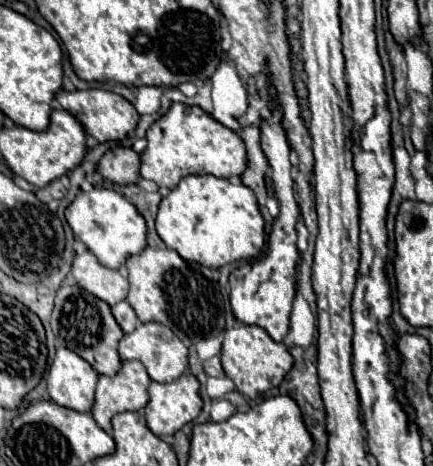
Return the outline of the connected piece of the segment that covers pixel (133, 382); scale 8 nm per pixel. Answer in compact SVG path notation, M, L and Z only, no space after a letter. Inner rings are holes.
M125 360L115 376L99 376L93 418L95 422L111 434L111 418L119 412L141 410L149 402L147 388L151 378L145 366L137 360Z

